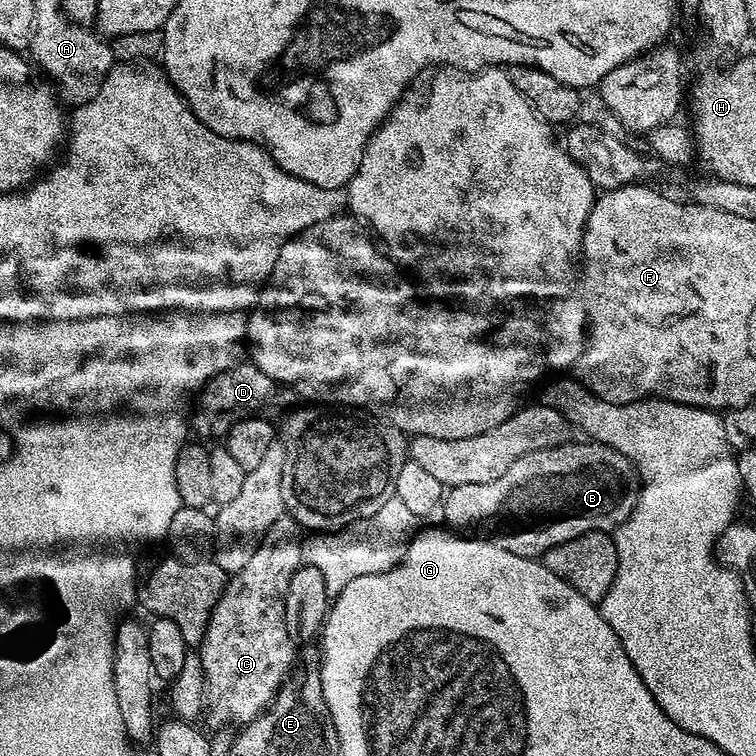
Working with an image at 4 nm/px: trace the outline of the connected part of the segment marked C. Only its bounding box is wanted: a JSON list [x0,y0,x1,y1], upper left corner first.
[198,514,304,724]

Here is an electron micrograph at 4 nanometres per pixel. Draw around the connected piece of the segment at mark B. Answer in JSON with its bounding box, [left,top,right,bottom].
[442,442,640,558]

